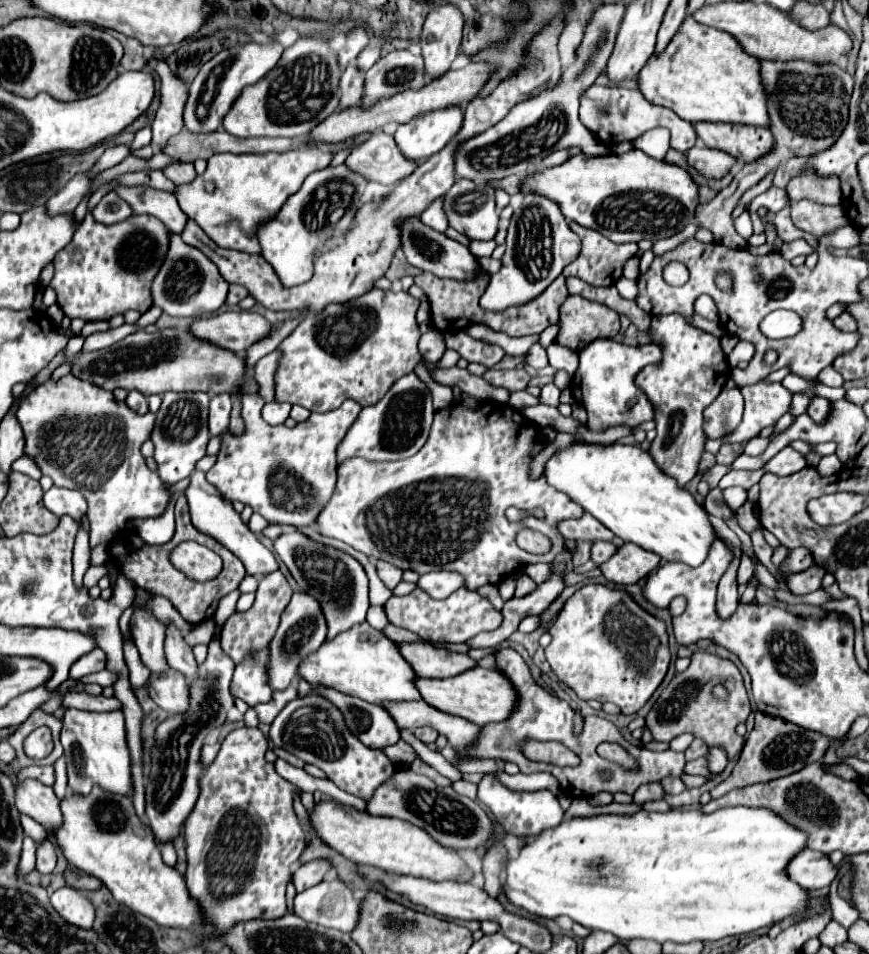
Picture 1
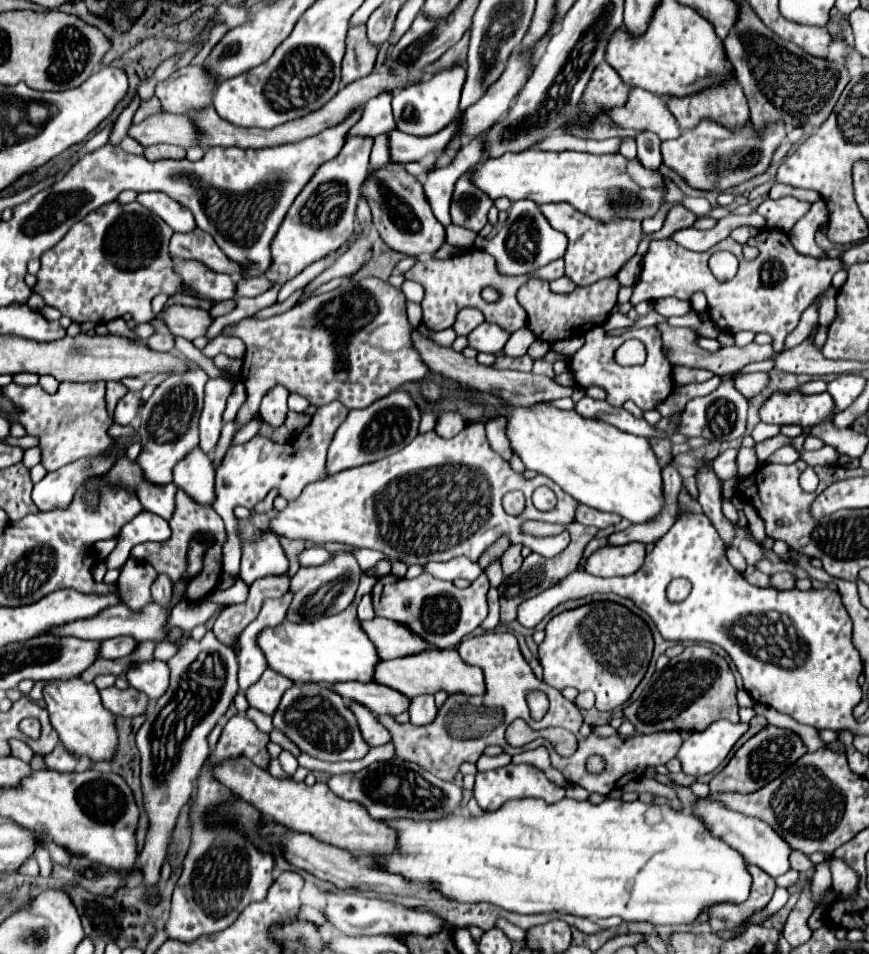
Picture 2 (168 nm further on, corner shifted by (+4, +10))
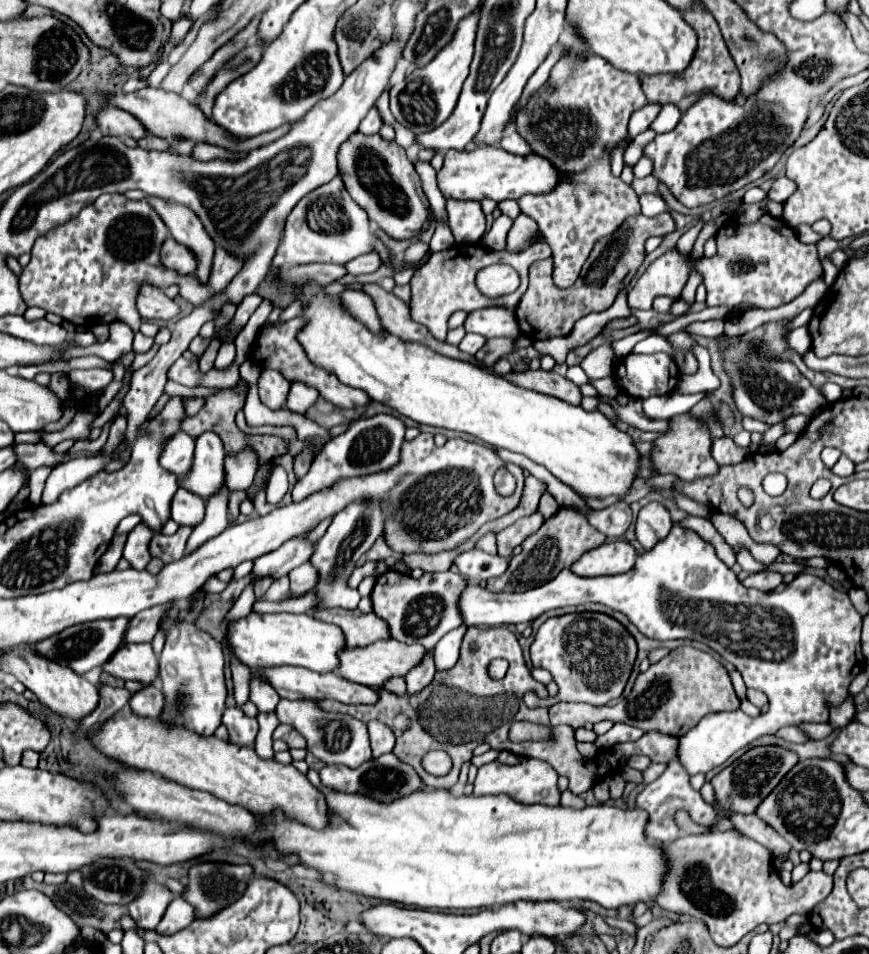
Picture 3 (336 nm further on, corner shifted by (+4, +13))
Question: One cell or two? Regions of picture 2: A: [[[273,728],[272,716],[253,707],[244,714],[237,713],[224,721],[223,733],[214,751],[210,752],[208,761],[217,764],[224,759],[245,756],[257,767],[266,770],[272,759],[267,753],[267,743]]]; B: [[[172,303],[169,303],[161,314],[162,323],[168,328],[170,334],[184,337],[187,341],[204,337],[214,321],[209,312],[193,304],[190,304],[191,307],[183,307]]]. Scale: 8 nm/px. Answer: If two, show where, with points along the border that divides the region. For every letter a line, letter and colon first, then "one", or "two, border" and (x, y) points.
A: two, border (243, 714), (258, 728), (269, 734)
B: one

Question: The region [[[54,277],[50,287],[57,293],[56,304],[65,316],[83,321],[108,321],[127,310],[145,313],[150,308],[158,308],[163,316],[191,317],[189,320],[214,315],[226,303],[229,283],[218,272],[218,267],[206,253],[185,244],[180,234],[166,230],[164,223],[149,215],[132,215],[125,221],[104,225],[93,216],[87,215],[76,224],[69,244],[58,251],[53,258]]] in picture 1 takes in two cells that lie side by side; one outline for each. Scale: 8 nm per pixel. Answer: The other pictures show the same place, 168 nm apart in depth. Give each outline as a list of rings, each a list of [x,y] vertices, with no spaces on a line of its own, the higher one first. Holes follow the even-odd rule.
[[[87,215],[76,224],[72,239],[69,244],[58,251],[53,258],[54,277],[50,287],[57,293],[56,304],[61,307],[65,316],[70,319],[83,319],[83,321],[108,321],[127,310],[145,313],[152,308],[151,286],[155,274],[165,260],[169,248],[168,230],[164,223],[149,215],[132,215],[125,221],[104,225],[98,223],[93,216]]]
[[[168,230],[168,238],[169,248],[165,260],[151,286],[152,308],[160,309],[165,317],[191,317],[189,320],[214,315],[226,303],[230,284],[202,250],[185,244],[180,234],[174,231]]]

